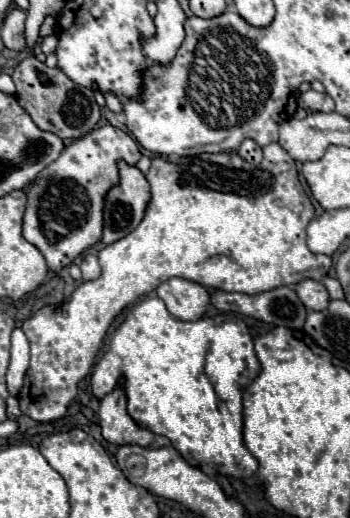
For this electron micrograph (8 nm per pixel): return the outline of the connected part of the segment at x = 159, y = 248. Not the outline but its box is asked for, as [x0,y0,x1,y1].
[17,142,333,422]

